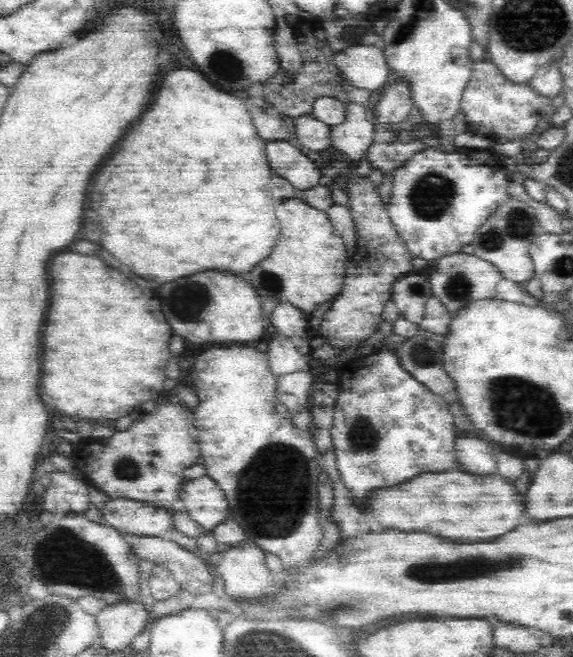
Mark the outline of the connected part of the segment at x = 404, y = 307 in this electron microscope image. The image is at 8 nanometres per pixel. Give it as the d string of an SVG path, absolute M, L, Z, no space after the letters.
M403 274L390 284L390 306L394 308L393 311L416 325L416 322L421 322L420 318L422 318L422 310L424 310L428 294L414 292L412 286L414 286L415 277L416 274Z

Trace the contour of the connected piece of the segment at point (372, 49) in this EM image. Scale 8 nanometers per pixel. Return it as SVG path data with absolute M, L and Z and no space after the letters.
M360 44L338 48L333 59L353 86L370 90L385 86L388 66L384 63L380 45Z

